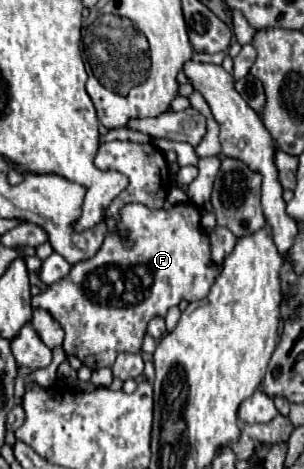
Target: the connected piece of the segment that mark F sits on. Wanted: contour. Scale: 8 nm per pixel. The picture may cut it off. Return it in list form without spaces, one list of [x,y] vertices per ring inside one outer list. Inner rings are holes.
[[[180,203],[168,211],[154,211],[144,205],[126,205],[124,213],[120,213],[118,233],[106,235],[104,245],[92,259],[72,265],[68,277],[48,285],[42,293],[32,297],[32,307],[50,311],[50,315],[66,329],[66,355],[78,357],[92,371],[108,367],[114,363],[118,353],[140,351],[150,319],[166,317],[168,309],[180,305],[180,301],[192,303],[206,299],[214,279],[222,271],[222,265],[212,261],[210,237],[202,231],[200,217],[202,209],[196,203]],[[122,231],[130,231],[130,249],[120,241]]]

